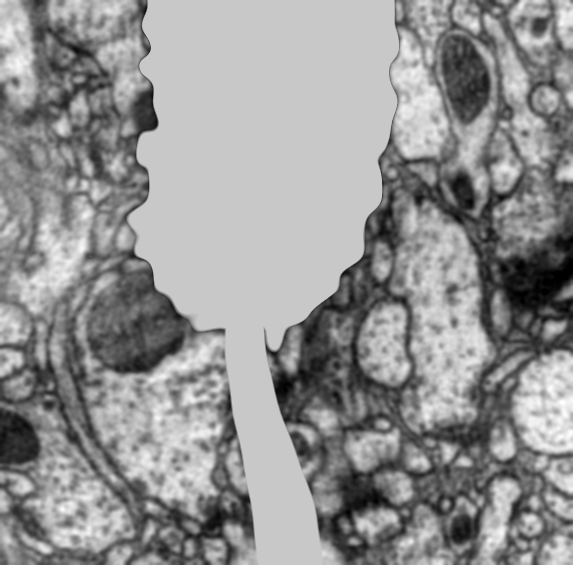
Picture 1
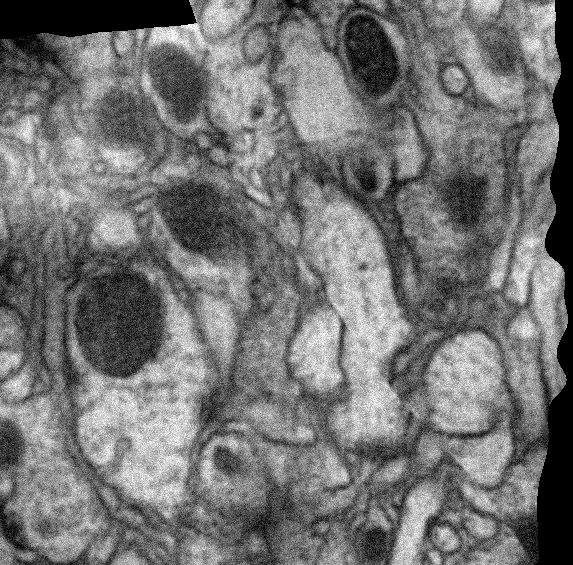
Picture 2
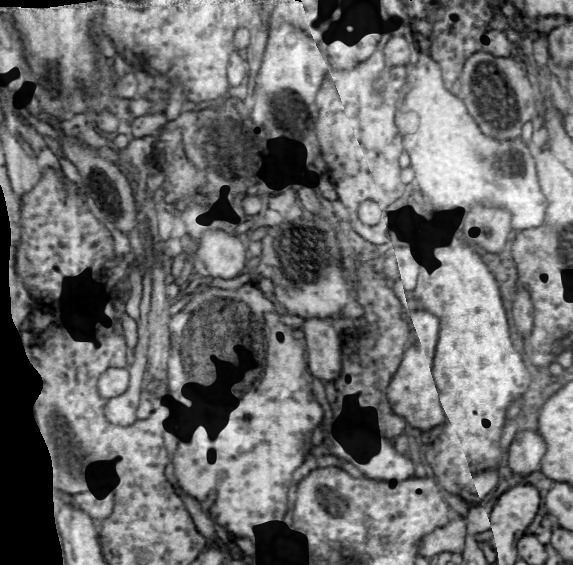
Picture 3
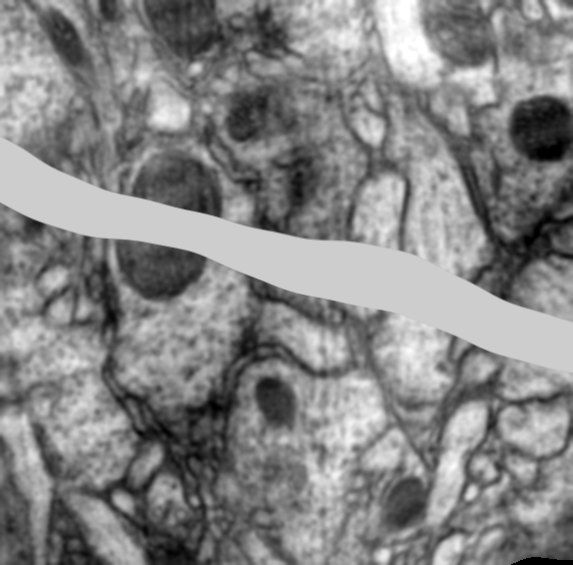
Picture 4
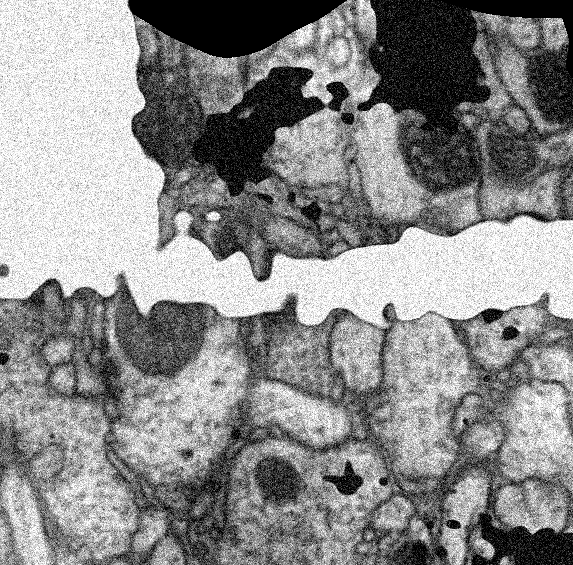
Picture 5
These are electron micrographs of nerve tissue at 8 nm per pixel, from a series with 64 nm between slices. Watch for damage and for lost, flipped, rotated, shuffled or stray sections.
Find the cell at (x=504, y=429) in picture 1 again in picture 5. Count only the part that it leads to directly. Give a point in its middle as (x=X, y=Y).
(x=484, y=438)

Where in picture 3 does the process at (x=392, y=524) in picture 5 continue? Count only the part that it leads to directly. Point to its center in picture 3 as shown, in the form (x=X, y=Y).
(x=452, y=539)

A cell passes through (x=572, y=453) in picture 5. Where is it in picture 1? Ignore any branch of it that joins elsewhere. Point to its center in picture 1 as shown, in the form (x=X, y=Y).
(x=549, y=411)

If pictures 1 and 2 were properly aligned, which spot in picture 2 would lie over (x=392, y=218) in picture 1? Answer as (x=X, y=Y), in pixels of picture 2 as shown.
(x=294, y=198)

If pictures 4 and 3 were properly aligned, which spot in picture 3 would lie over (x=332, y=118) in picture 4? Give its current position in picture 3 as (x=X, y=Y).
(x=376, y=279)

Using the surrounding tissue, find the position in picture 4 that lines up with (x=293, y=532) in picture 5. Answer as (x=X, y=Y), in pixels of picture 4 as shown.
(x=287, y=472)

